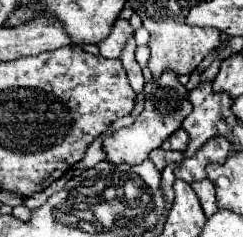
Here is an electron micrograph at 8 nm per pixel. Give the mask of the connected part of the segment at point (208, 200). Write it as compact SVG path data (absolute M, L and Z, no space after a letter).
M204 179L204 181L196 181L192 183L198 199L200 199L200 205L204 209L204 215L210 217L218 211L218 203L216 203L216 189L214 189L214 183L210 183L210 179Z

